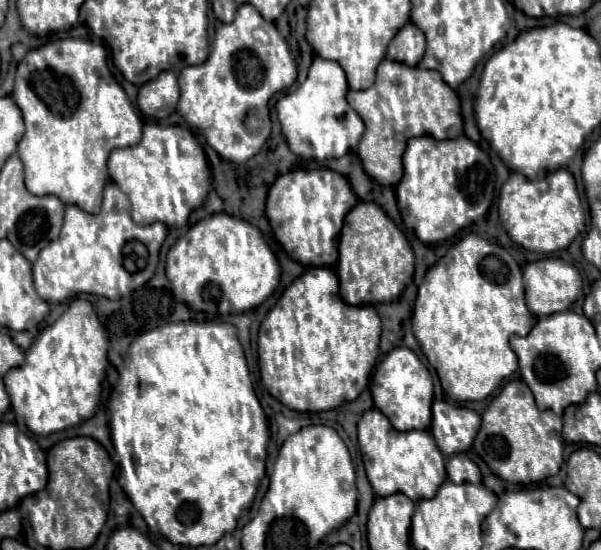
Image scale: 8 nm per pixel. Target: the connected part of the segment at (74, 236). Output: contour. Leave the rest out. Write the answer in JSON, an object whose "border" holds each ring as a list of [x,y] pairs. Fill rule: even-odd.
{"border":[[[107,182],[103,190],[103,204],[99,214],[89,214],[79,206],[65,208],[65,222],[61,234],[45,250],[41,250],[37,262],[33,264],[33,282],[37,294],[45,302],[65,302],[73,294],[97,294],[109,300],[117,300],[131,294],[135,288],[143,286],[157,268],[159,248],[167,236],[167,226],[163,222],[153,222],[149,226],[139,226],[131,220],[131,204],[125,192],[117,184]],[[139,240],[149,256],[147,264],[139,272],[127,272],[123,268],[123,244]]]}

